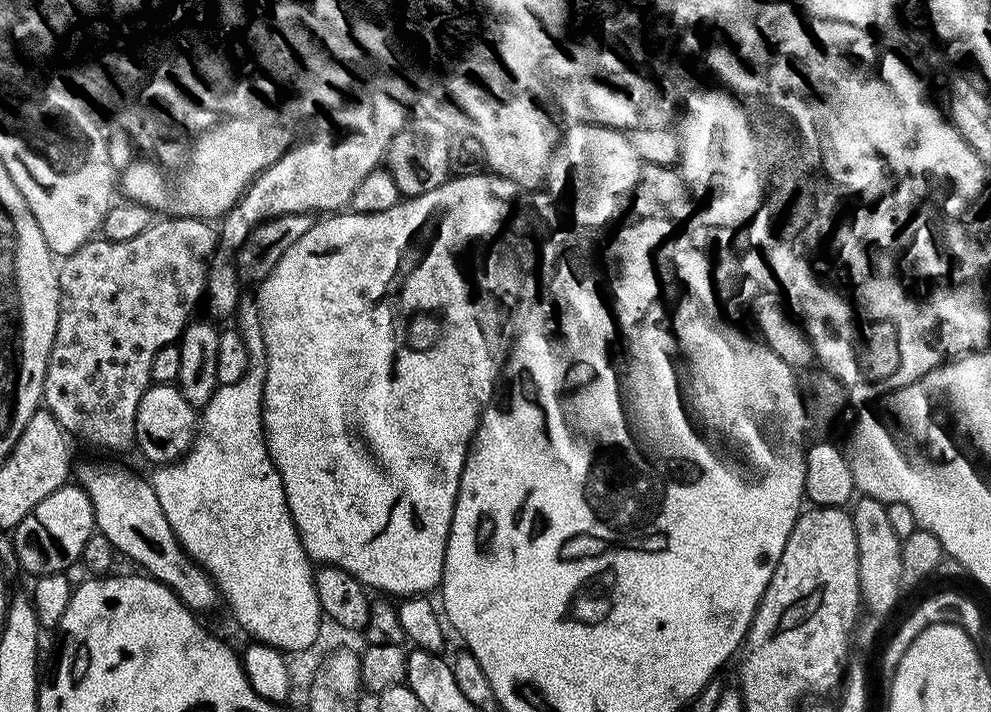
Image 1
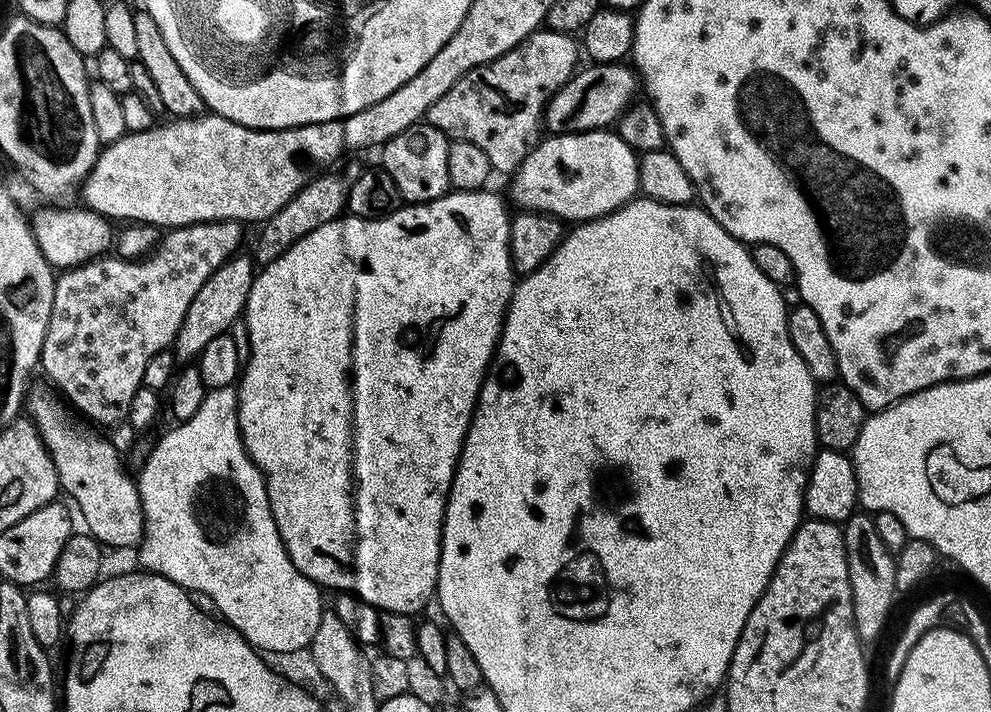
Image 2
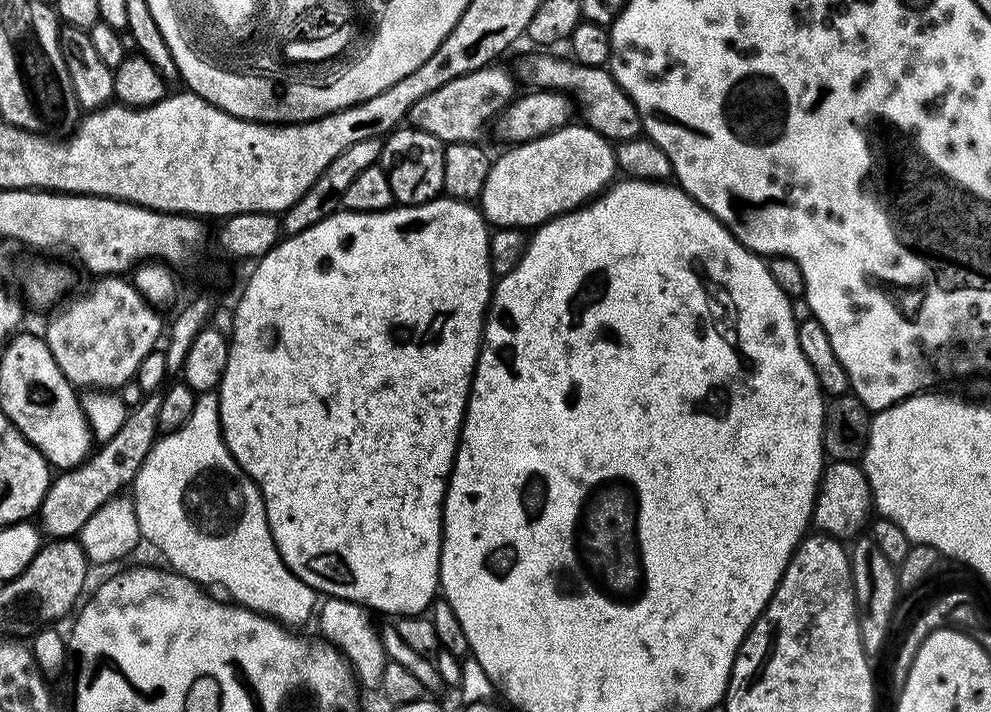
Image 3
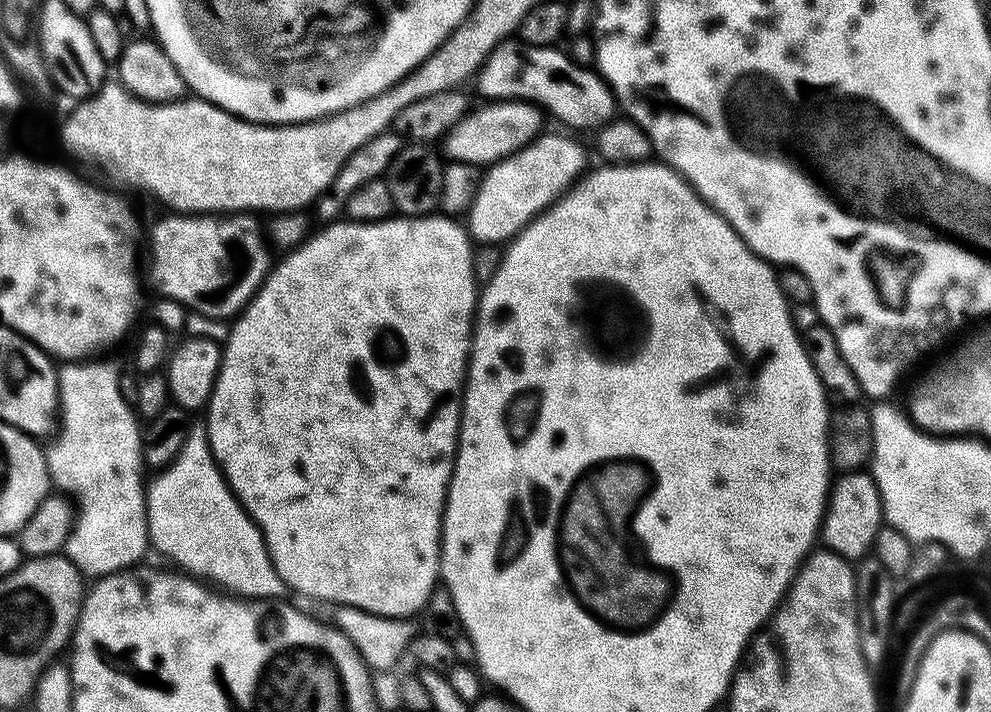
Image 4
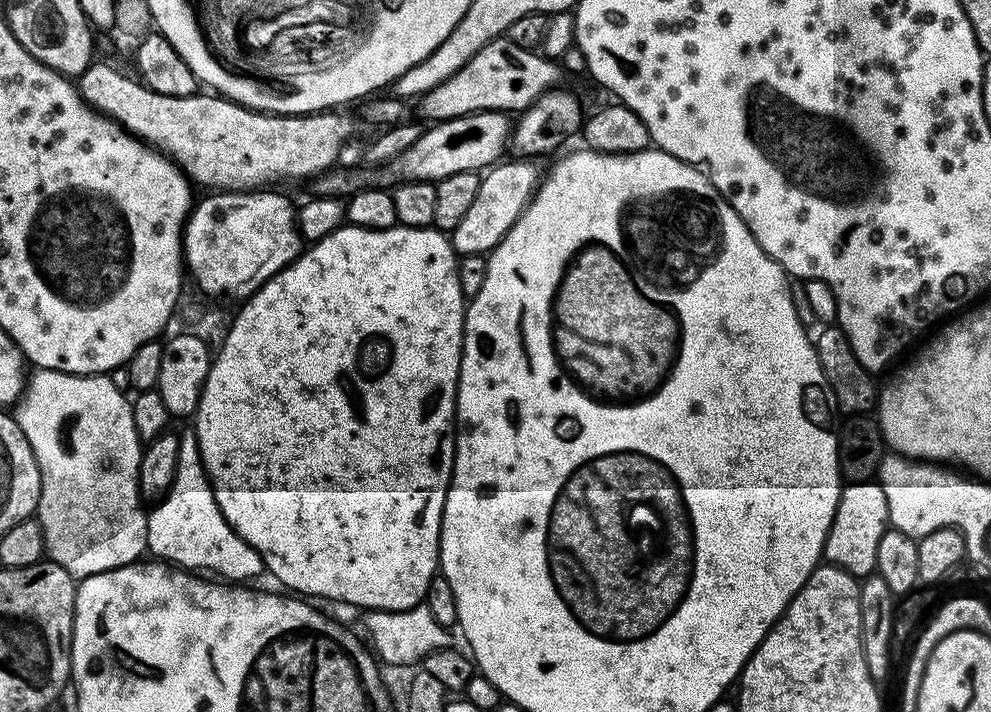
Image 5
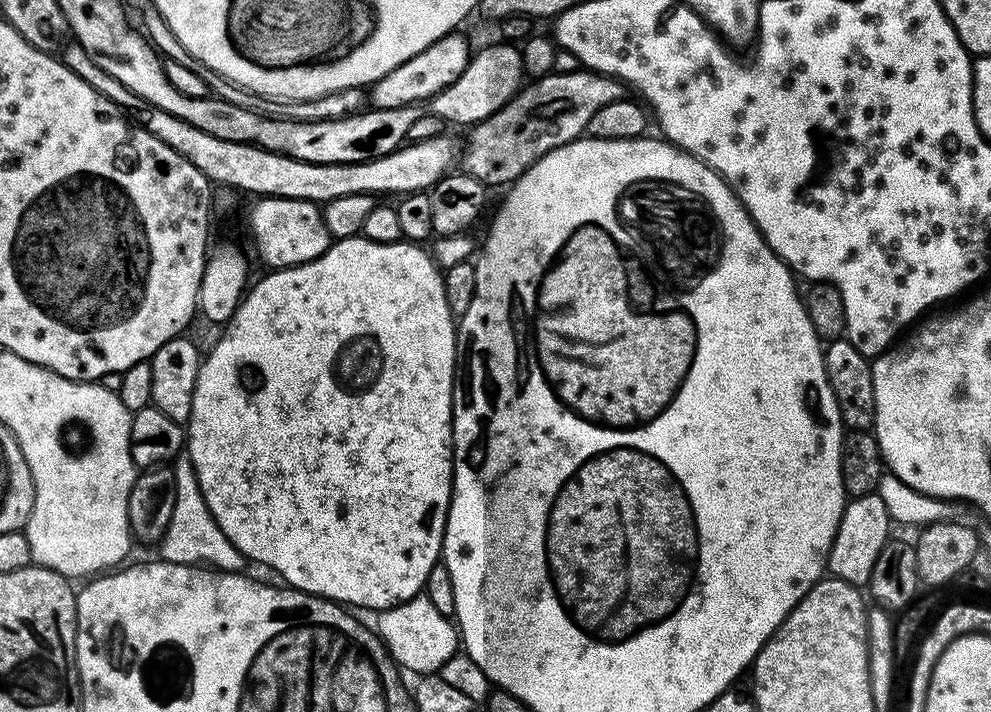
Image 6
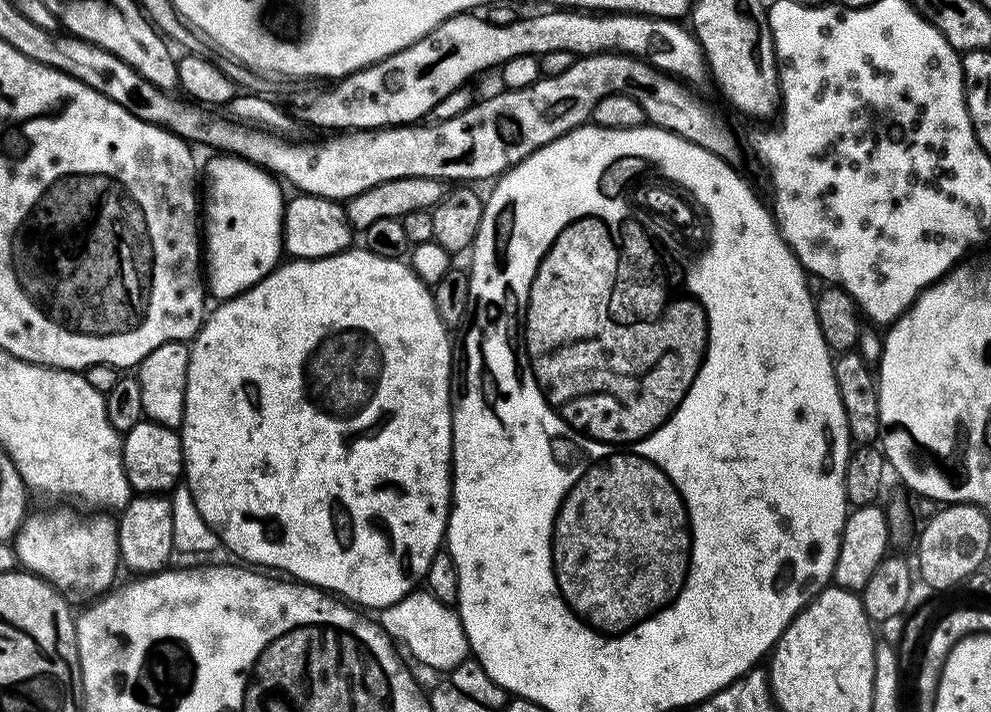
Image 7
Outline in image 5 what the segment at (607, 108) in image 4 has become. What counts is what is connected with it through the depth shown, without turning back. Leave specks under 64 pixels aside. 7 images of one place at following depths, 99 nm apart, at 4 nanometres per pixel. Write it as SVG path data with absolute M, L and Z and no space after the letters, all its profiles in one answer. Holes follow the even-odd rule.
M507 38L490 41L466 66L458 70L446 82L434 86L434 90L419 97L420 112L428 122L453 120L475 112L506 112L519 114L532 105L537 98L551 92L562 77L562 68L555 59L539 51L518 46Z

